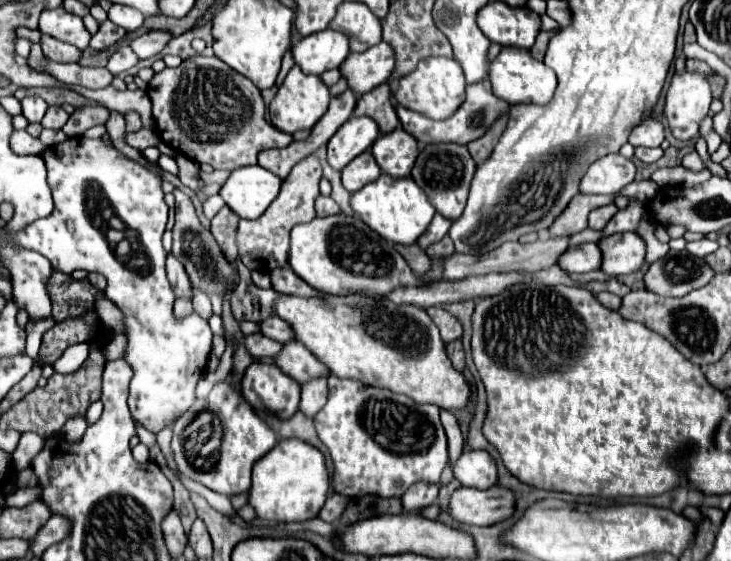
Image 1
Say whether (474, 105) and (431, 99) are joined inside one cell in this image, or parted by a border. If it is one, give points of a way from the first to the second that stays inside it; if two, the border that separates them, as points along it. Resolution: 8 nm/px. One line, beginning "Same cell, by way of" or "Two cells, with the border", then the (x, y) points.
Two cells, with the border (439, 120), (445, 121), (447, 118), (451, 118), (459, 109), (459, 106), (465, 102), (466, 87), (468, 85)

